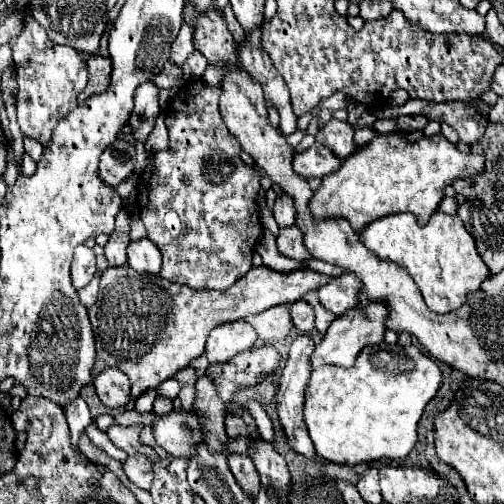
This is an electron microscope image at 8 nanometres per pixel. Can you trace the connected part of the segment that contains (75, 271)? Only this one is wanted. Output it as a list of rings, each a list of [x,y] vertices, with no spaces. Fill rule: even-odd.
[[[78,245],[74,249],[72,259],[72,283],[76,289],[82,289],[90,283],[90,279],[96,273],[96,255],[86,245]]]

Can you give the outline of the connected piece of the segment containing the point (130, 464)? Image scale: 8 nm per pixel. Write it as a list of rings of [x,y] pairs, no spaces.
[[[146,455],[128,457],[128,461],[122,465],[126,477],[140,489],[150,489],[152,483],[152,463]]]

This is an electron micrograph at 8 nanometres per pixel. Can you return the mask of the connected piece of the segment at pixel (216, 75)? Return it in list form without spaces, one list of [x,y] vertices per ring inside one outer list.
[[[208,65],[206,67],[206,71],[204,71],[204,75],[202,75],[202,79],[208,83],[208,85],[220,85],[220,81],[222,81],[222,67],[220,65]]]

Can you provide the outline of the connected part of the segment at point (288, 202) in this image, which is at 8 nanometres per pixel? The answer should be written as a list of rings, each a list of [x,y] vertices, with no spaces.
[[[280,193],[276,197],[276,203],[274,203],[272,211],[274,211],[274,219],[276,219],[278,227],[290,227],[290,225],[294,225],[296,209],[294,209],[294,201],[286,193]]]

